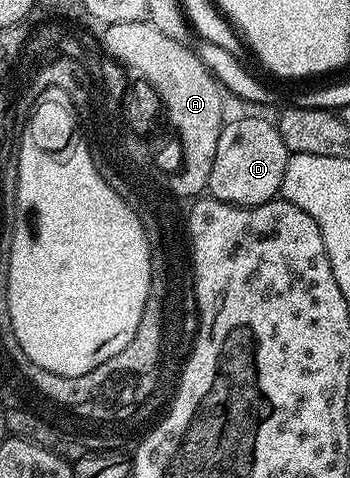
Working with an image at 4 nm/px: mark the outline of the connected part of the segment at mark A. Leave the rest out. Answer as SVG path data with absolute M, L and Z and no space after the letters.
M117 22L106 25L102 31L101 45L104 52L123 68L133 66L138 74L146 74L163 92L171 116L183 135L183 144L186 145L187 166L175 180L175 189L178 189L181 198L198 197L209 182L209 170L213 170L213 154L217 154L217 138L221 138L225 123L224 89L207 68L204 57L186 48L188 45L184 41L169 38L169 34L161 34L157 26L149 26L145 22Z

